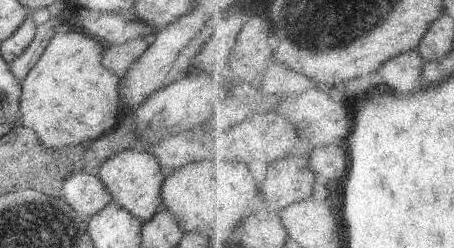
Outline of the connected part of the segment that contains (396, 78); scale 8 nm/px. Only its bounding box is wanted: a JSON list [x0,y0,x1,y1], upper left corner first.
[380,50,425,94]

